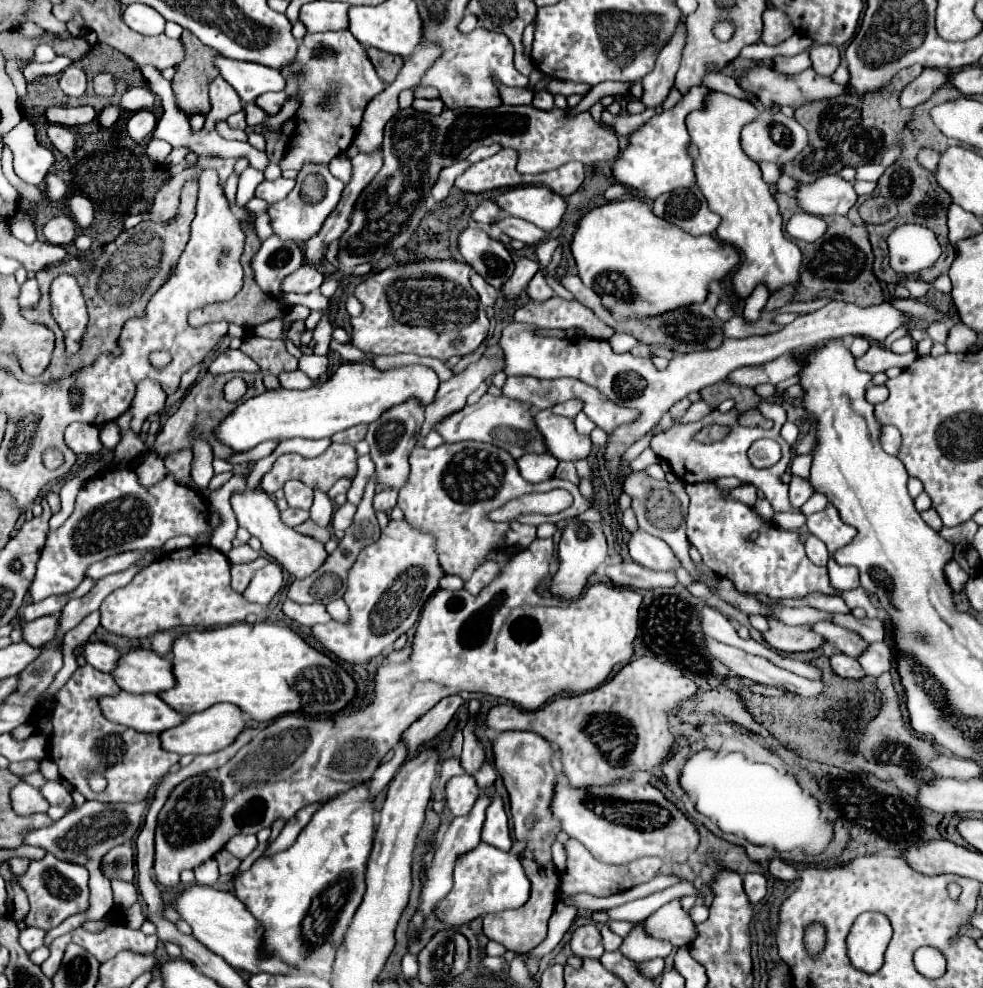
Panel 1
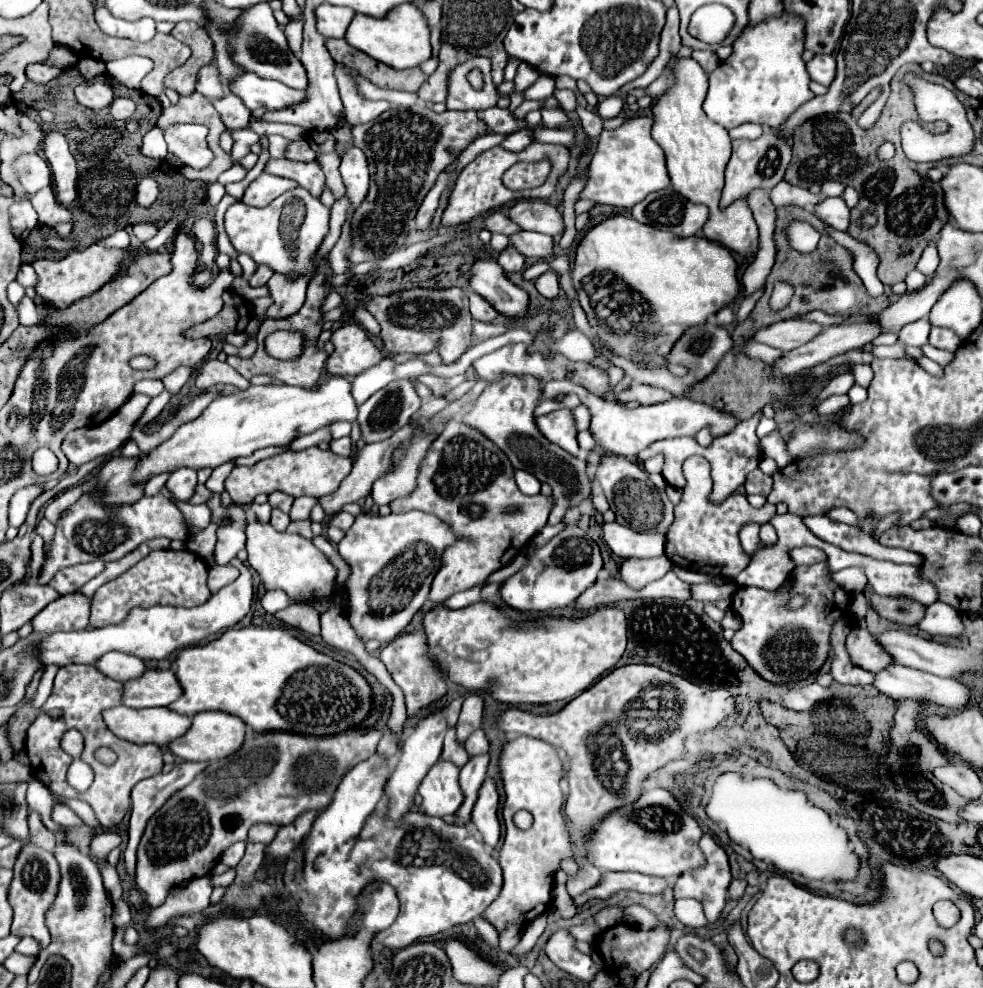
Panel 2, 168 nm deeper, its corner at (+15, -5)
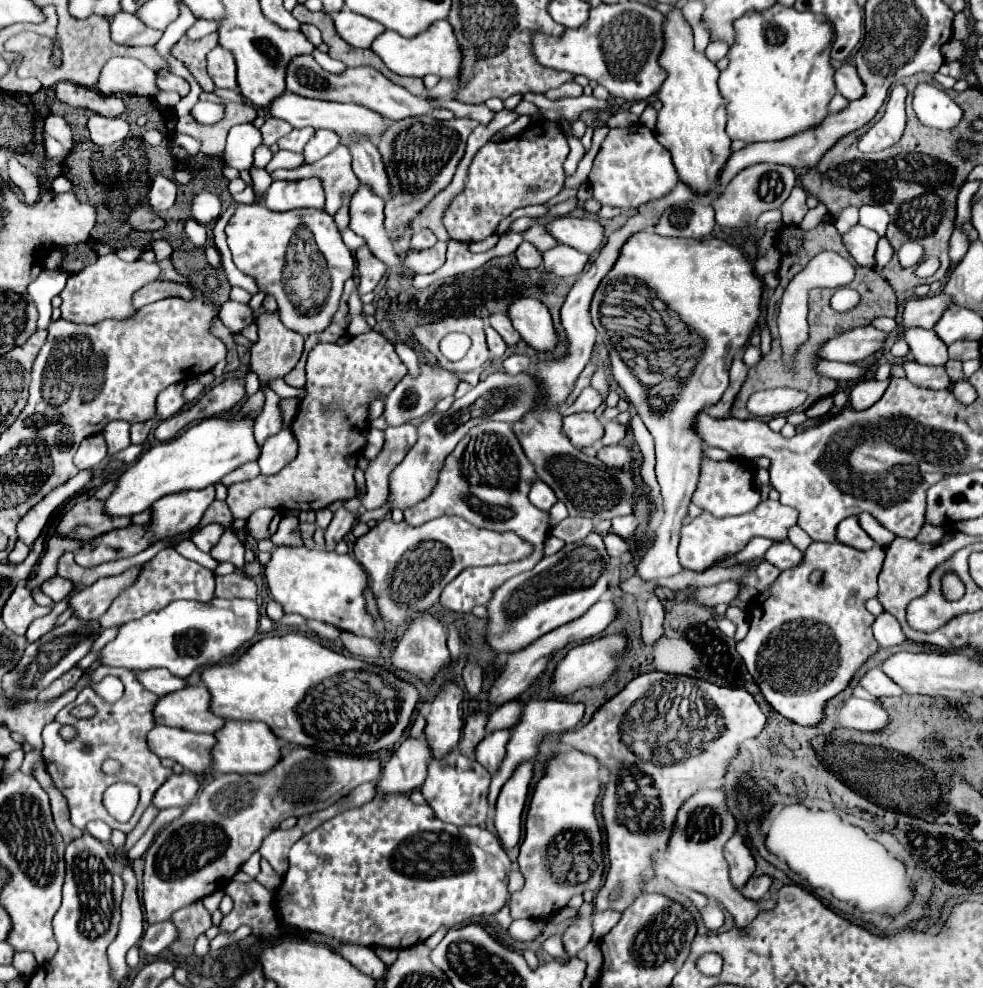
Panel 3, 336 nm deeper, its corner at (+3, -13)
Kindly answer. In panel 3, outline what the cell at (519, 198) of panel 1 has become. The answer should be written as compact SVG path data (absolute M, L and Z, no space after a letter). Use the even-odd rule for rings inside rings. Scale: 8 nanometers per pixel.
M552 218L546 222L546 228L560 244L572 246L584 254L596 252L604 240L604 226L592 218Z

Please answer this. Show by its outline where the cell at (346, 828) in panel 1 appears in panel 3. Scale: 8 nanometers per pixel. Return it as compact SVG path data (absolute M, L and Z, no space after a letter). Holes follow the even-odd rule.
M406 738L384 764L382 778L376 784L378 794L408 794L420 788L426 780L430 760L432 754L426 738Z

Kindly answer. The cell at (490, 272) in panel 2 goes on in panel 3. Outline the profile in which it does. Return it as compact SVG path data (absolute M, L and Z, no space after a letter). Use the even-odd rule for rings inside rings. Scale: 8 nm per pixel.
M518 298L508 308L508 316L522 340L538 352L552 352L558 344L558 334L548 308L538 300Z

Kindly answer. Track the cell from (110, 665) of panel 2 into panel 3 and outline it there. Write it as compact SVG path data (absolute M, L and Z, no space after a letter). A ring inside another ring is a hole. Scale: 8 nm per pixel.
M154 668L148 672L138 672L138 680L144 684L144 688L148 688L150 692L158 694L158 696L166 696L170 692L178 692L180 688L188 686L184 678L178 678L174 674L170 674L164 668Z

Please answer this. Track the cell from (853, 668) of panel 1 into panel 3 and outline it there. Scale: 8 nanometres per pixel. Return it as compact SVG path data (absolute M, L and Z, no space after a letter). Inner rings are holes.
M872 668L864 674L864 678L860 680L860 686L866 688L870 694L882 698L882 696L902 696L904 690L894 682L890 680L880 668Z

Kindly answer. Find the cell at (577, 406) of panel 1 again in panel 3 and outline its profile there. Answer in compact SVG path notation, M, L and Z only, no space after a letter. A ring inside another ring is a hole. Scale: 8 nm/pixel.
M588 386L588 388L582 390L582 394L576 398L576 402L574 402L572 406L568 406L568 410L564 410L564 414L582 412L582 410L586 410L586 412L594 412L594 410L602 404L602 400L604 400L602 394L600 394L596 388Z

